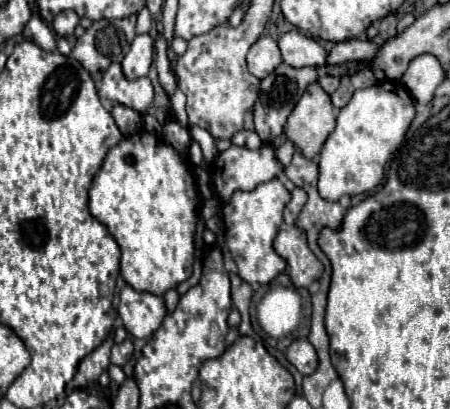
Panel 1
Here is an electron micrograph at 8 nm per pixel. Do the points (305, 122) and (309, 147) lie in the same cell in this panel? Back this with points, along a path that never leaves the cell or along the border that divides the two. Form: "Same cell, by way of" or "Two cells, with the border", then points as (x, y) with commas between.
Same cell, by way of (319, 136)

